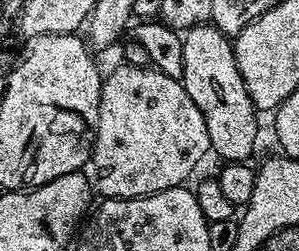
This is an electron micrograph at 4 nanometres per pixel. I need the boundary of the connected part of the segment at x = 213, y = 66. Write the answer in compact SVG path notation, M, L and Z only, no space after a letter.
M203 24L193 26L182 34L184 44L184 72L181 76L182 87L192 96L192 104L200 108L204 124L208 124L210 149L222 157L223 163L246 162L258 142L259 111L254 109L244 88L240 68L236 68L234 43L227 35L213 26Z

